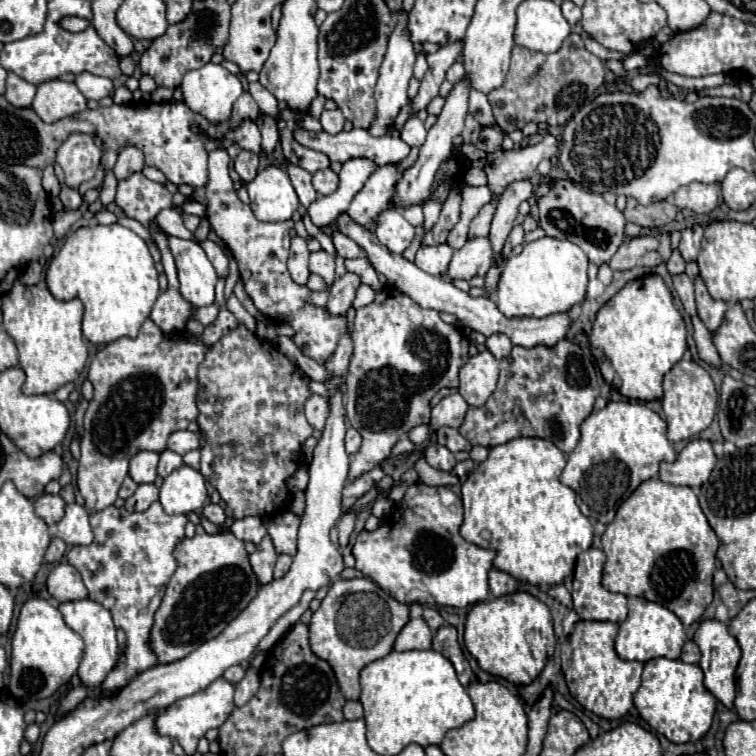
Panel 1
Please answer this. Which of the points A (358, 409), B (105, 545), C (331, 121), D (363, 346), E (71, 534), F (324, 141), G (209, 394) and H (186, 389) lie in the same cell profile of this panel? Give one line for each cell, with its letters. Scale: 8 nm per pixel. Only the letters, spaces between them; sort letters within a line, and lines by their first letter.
A D
B
C
E
F
G
H

